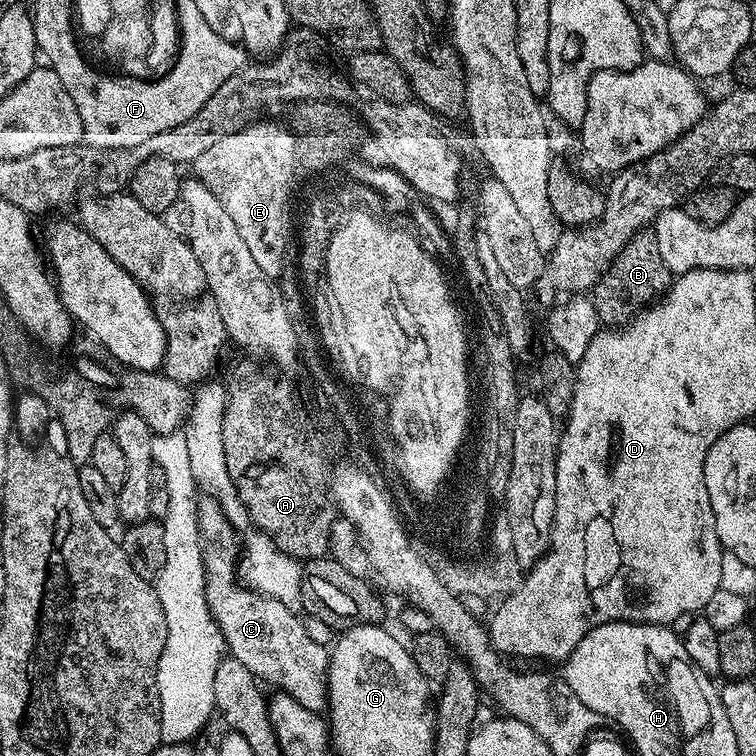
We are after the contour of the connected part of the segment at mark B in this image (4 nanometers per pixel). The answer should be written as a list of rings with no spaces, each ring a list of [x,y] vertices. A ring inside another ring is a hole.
[[[651,227],[644,228],[618,254],[618,258],[604,274],[604,279],[596,285],[591,297],[596,313],[604,326],[624,326],[633,320],[649,304],[661,299],[672,284],[674,274],[662,262],[658,254],[658,238]]]

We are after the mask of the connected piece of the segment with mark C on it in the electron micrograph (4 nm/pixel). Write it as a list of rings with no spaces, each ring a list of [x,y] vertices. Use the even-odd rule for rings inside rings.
[[[201,499],[198,504],[200,514],[200,538],[204,546],[204,593],[212,619],[218,622],[220,632],[231,659],[242,662],[246,670],[265,685],[273,684],[273,689],[285,692],[294,702],[306,706],[306,710],[323,713],[328,707],[328,657],[325,645],[313,642],[306,634],[303,619],[293,609],[282,606],[269,596],[261,596],[245,586],[238,579],[238,548],[232,537],[232,528],[214,501]]]

